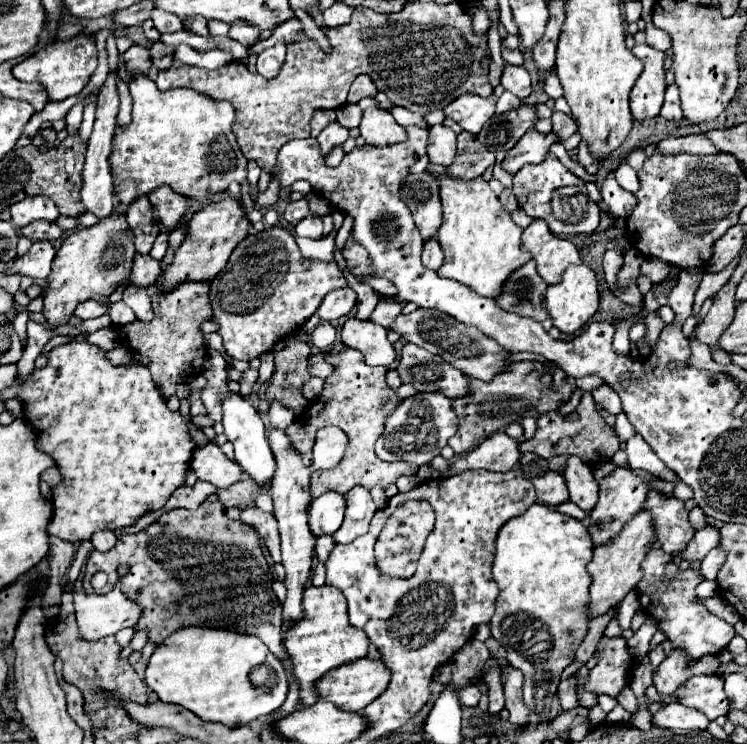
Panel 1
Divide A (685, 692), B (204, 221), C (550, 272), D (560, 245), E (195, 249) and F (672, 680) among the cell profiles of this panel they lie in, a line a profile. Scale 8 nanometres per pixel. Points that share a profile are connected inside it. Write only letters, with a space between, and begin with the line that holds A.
A
B E
C D
F

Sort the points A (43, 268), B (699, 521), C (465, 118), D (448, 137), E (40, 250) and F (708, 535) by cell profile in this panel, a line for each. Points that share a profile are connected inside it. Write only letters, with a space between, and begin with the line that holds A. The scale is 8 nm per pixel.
A E
B
C
D
F

